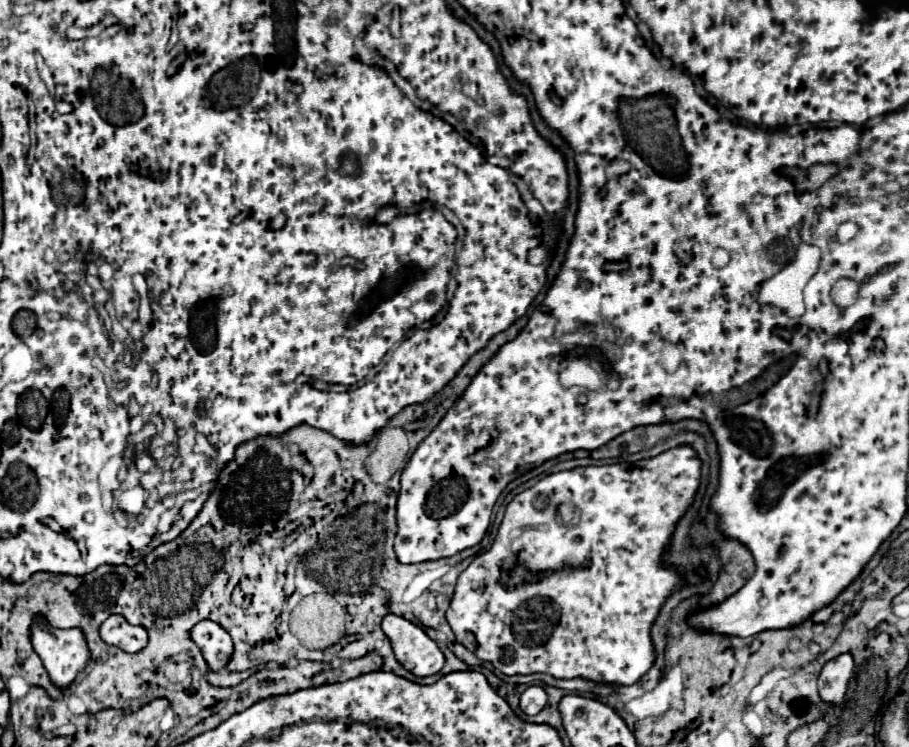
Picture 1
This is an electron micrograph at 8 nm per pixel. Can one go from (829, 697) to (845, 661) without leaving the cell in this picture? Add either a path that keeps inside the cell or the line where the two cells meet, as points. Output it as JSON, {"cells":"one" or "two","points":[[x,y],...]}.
{"cells":"one","points":[[835,690]]}

